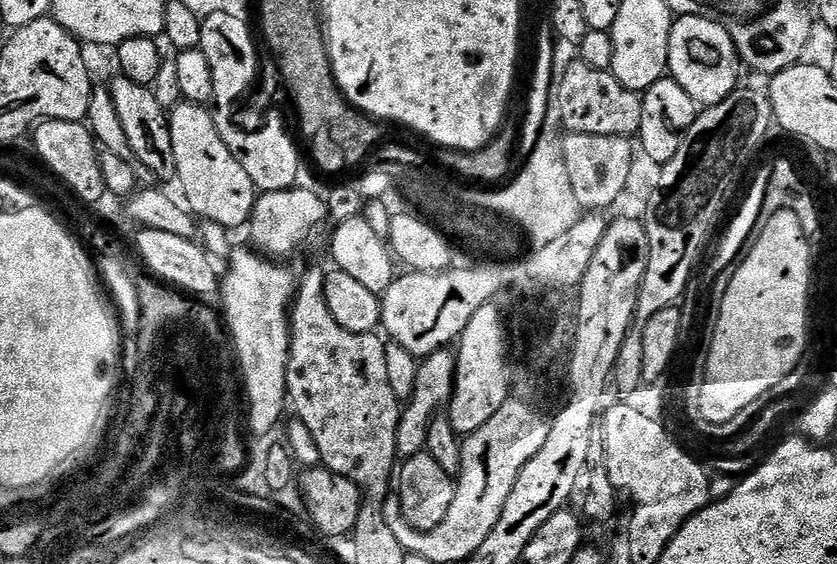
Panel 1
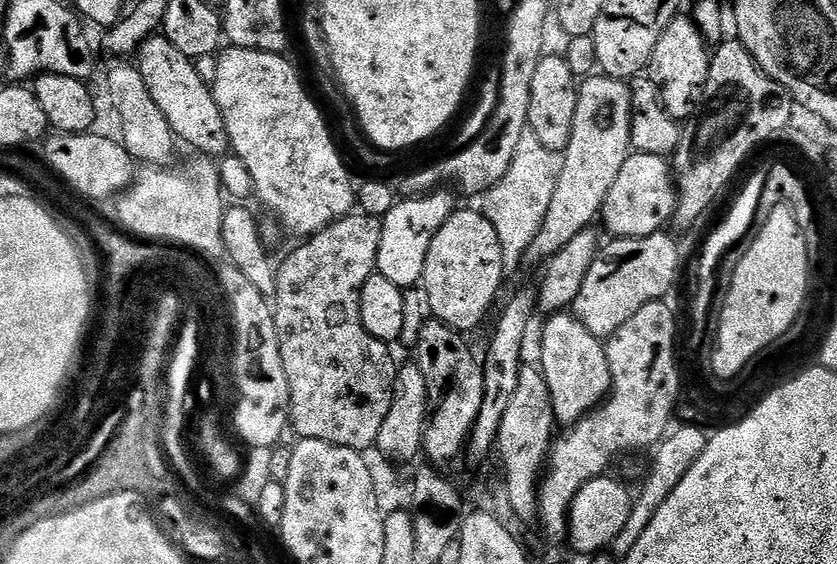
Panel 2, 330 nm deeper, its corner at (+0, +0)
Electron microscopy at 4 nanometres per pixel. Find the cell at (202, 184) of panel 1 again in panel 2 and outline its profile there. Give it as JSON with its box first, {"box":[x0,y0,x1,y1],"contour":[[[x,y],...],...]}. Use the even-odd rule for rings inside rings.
{"box":[138,34,230,158],"contour":[[[163,34],[152,36],[145,44],[138,49],[138,67],[142,74],[142,82],[146,82],[146,90],[150,90],[150,98],[154,98],[154,103],[162,114],[166,114],[166,122],[170,122],[172,135],[177,141],[189,144],[192,148],[197,148],[201,152],[201,157],[216,158],[212,156],[229,155],[230,145],[228,143],[228,131],[224,125],[222,114],[218,110],[218,102],[214,102],[210,84],[199,76],[195,63],[182,50],[170,46],[170,42]]]}

